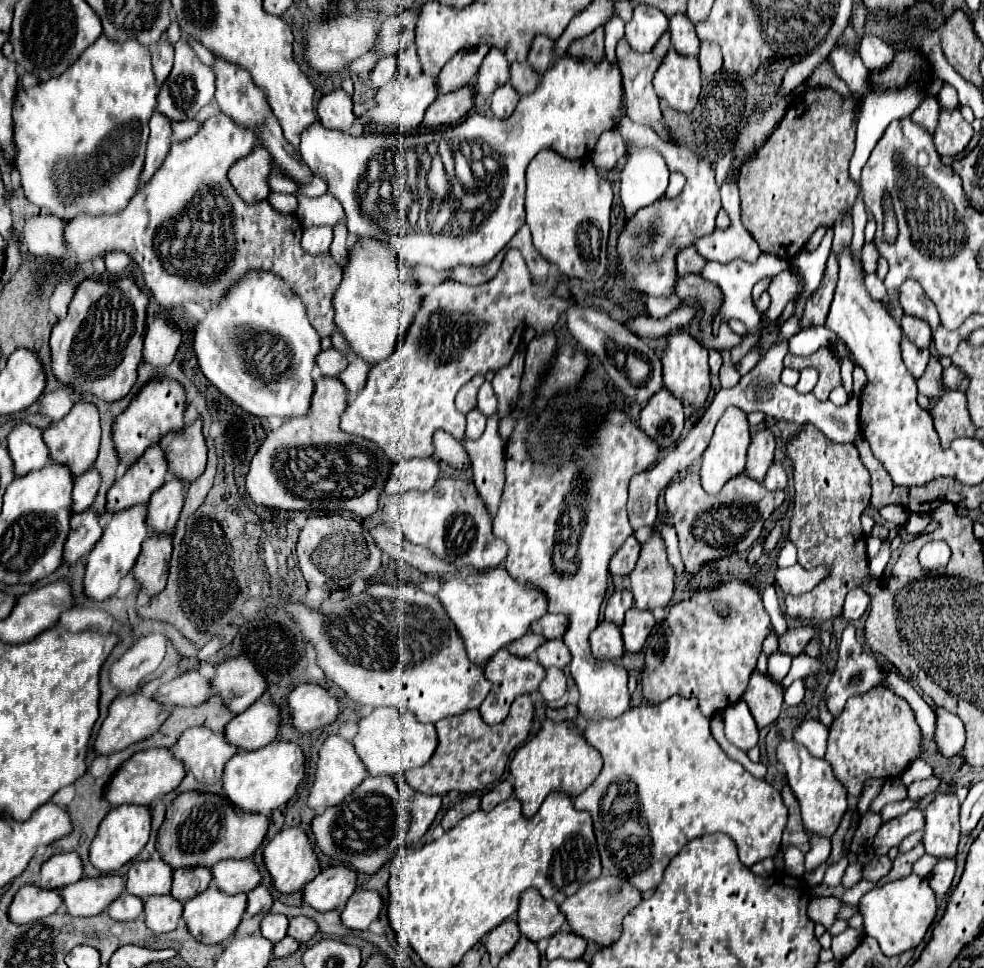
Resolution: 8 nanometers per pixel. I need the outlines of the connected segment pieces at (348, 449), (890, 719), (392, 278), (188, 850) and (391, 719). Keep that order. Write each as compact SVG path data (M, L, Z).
M318 378L314 382L314 400L306 416L288 418L278 430L268 432L266 440L252 458L250 472L246 476L246 490L250 500L262 508L276 510L316 510L316 512L342 512L348 510L360 518L368 518L378 508L378 496L386 482L390 462L382 450L358 436L344 434L338 424L346 408L346 388L336 378Z
M874 688L868 694L854 696L846 702L844 712L834 720L834 724L830 728L828 750L826 750L824 758L832 764L834 774L846 786L848 804L850 804L852 810L856 808L858 796L860 796L866 780L870 780L870 778L882 778L882 780L900 778L900 774L906 770L906 766L920 756L920 738L922 738L922 732L920 732L920 726L916 724L912 708L906 704L906 700L896 696L892 690Z
M356 240L342 282L334 294L334 324L350 350L370 366L386 360L396 346L398 334L406 334L420 308L420 286L410 280L410 270L396 264L396 254L378 240Z
M184 792L176 796L170 808L166 810L164 824L158 830L156 850L172 870L188 866L212 868L220 860L250 858L254 850L262 844L266 830L268 830L268 816L264 814L242 812L234 808L228 802L228 798L218 794Z
M376 708L370 716L358 722L358 734L354 736L352 744L370 776L394 776L398 772L424 766L432 758L438 738L434 724L420 724L410 712Z

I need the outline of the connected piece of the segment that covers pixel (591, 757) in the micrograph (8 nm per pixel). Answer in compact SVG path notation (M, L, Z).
M546 720L544 728L532 740L528 740L524 746L516 750L510 764L514 796L520 800L526 818L534 816L544 798L552 792L564 792L570 798L576 798L600 774L600 770L600 754L586 744L586 740L578 734L572 722L554 724L552 720Z

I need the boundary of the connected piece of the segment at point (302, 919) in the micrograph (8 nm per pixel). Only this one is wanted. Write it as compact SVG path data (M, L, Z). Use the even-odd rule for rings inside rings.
M298 916L298 918L292 918L290 924L288 924L288 936L298 940L300 944L306 944L314 934L318 932L318 926L314 920L306 918L306 916Z

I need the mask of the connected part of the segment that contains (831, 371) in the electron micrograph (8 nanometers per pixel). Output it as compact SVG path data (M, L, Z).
M820 348L818 352L814 352L808 358L796 358L796 356L788 354L784 358L784 366L786 368L794 368L794 370L802 370L806 366L816 368L818 374L820 374L820 378L818 378L818 384L814 386L812 394L818 400L828 400L828 394L832 392L832 388L836 388L836 386L842 384L842 378L840 378L840 362L834 356L832 348Z

